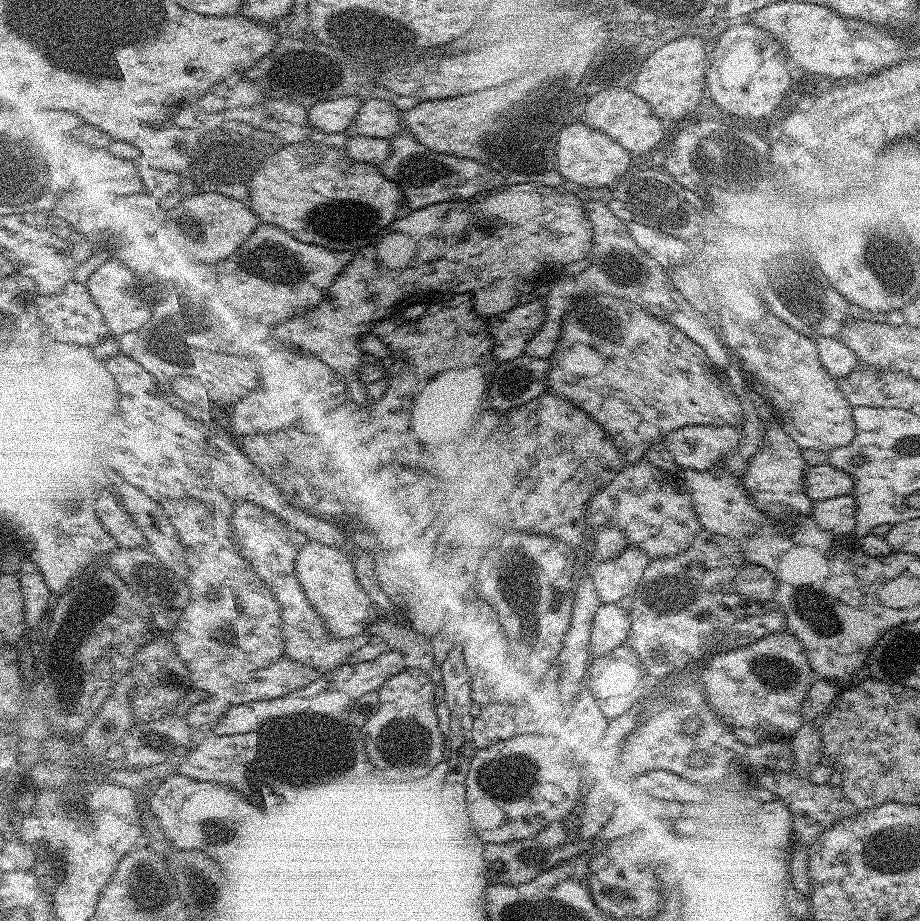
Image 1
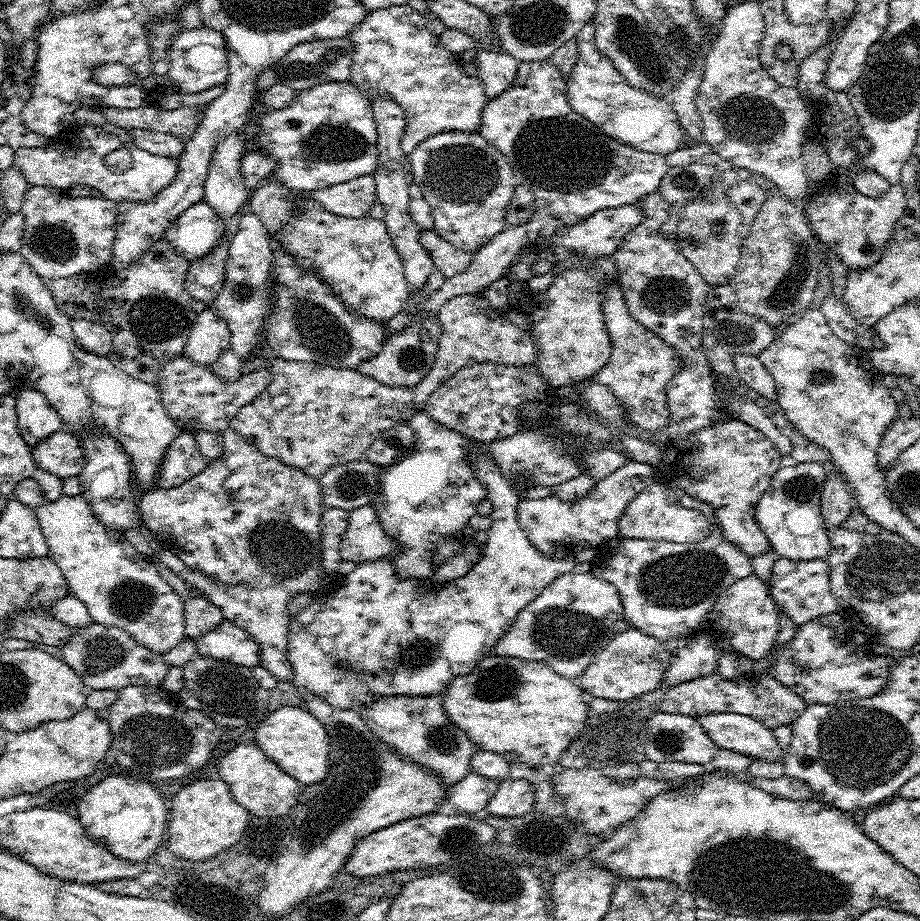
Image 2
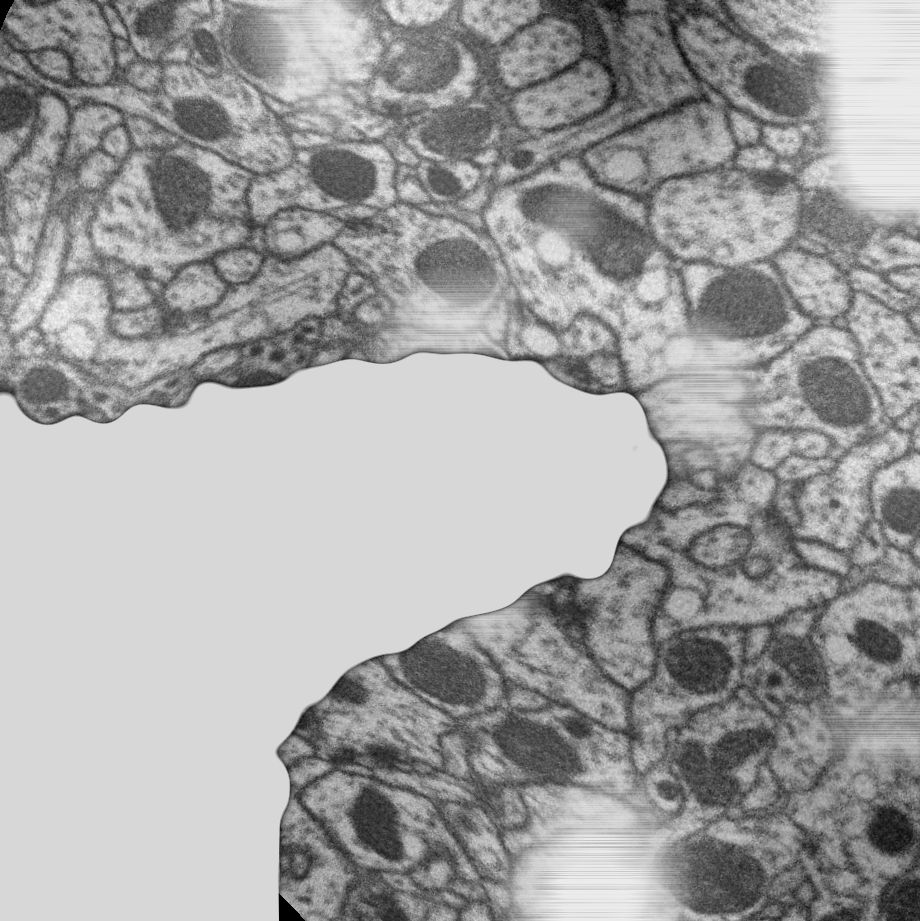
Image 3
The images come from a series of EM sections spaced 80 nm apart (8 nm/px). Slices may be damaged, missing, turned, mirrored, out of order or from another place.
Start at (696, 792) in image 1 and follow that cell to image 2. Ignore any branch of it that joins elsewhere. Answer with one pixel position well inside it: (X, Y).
(158, 143)

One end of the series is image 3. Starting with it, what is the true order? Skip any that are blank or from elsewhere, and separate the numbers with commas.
3, 2, 1

